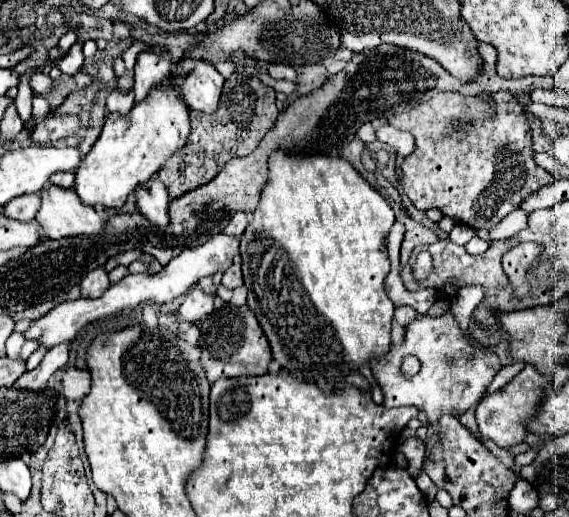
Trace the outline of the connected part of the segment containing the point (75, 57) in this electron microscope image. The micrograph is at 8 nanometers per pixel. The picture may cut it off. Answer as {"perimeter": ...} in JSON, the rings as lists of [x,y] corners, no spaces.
{"perimeter":[[[84,41],[76,42],[69,50],[67,56],[58,60],[55,65],[59,70],[67,75],[74,76],[80,72],[84,63],[82,47]]]}

